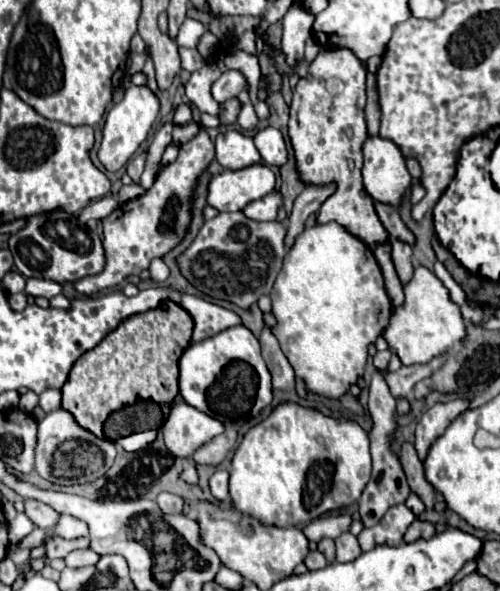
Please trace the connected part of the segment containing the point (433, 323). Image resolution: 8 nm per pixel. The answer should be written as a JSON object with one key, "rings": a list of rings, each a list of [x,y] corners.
{"rings":[[[414,267],[412,281],[404,285],[404,305],[392,309],[388,329],[384,331],[388,347],[396,351],[402,365],[428,365],[434,357],[462,345],[466,335],[466,321],[460,305],[450,299],[450,291],[444,287],[444,283],[426,267]]]}

